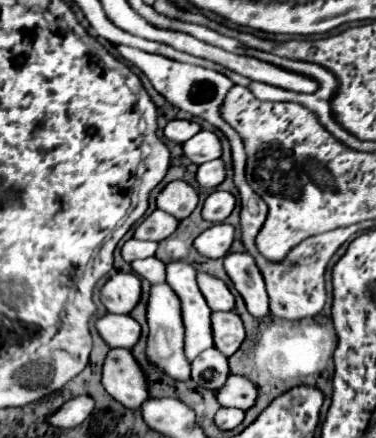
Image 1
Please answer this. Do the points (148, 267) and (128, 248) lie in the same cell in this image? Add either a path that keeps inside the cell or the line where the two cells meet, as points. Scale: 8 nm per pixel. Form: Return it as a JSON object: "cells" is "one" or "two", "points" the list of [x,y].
{"cells":"two","points":[[131,263],[138,259],[150,258],[155,256]]}

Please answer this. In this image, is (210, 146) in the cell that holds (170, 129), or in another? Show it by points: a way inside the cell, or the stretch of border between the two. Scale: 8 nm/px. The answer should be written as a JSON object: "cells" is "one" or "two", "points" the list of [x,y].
{"cells":"two","points":[[183,145],[185,142],[187,142],[187,140],[194,138],[202,130]]}

